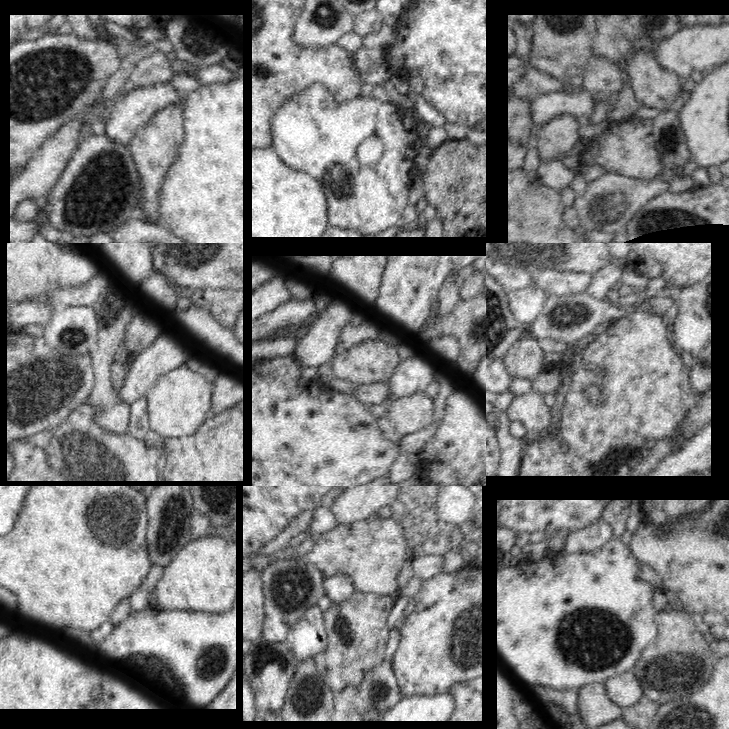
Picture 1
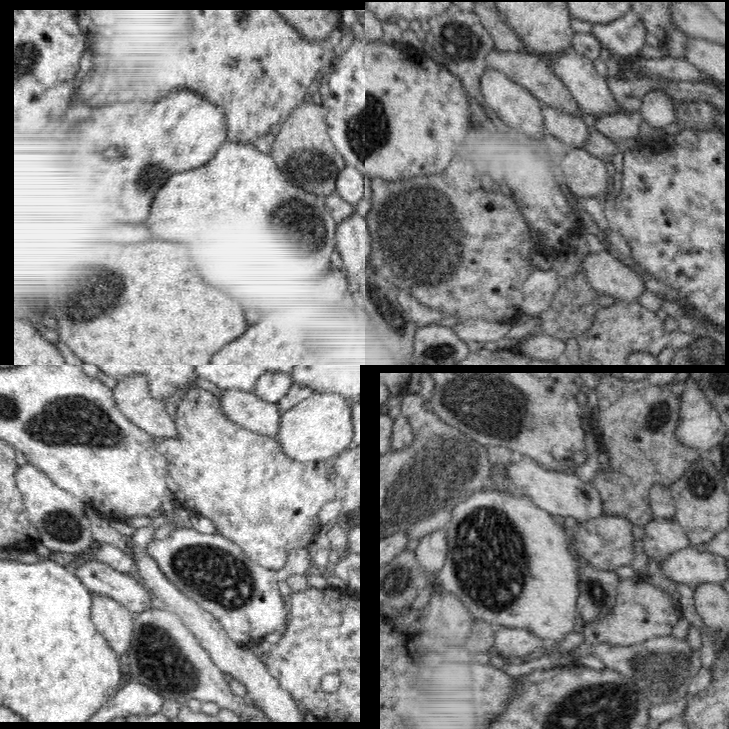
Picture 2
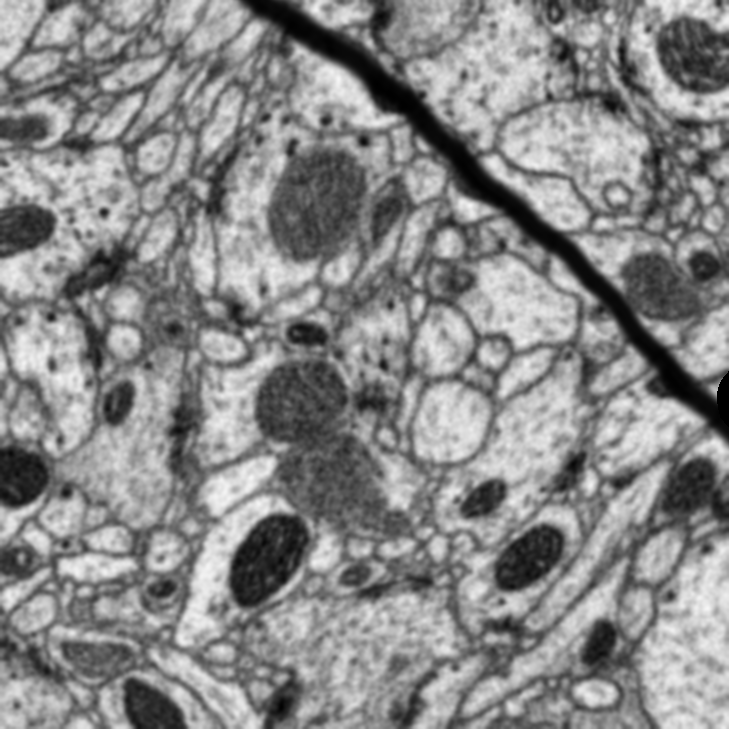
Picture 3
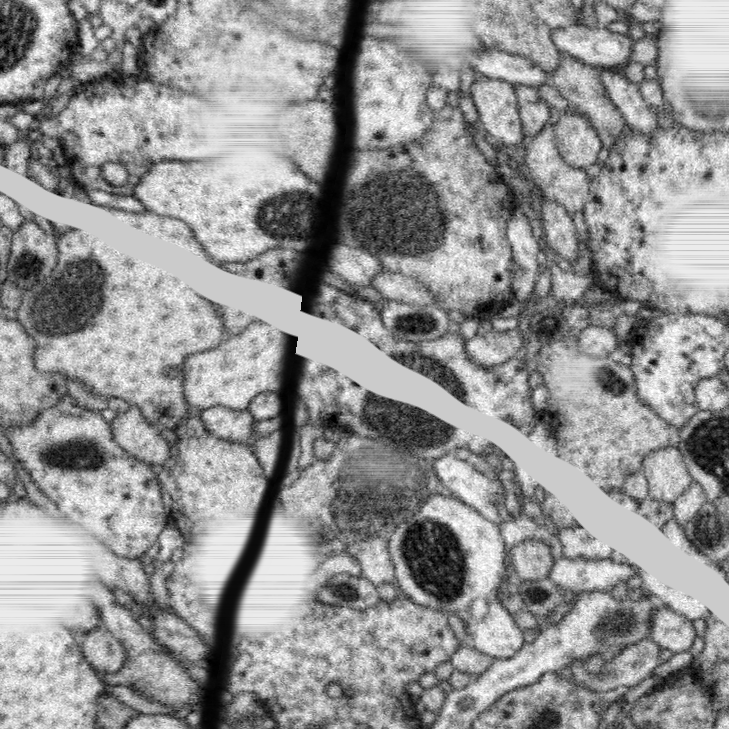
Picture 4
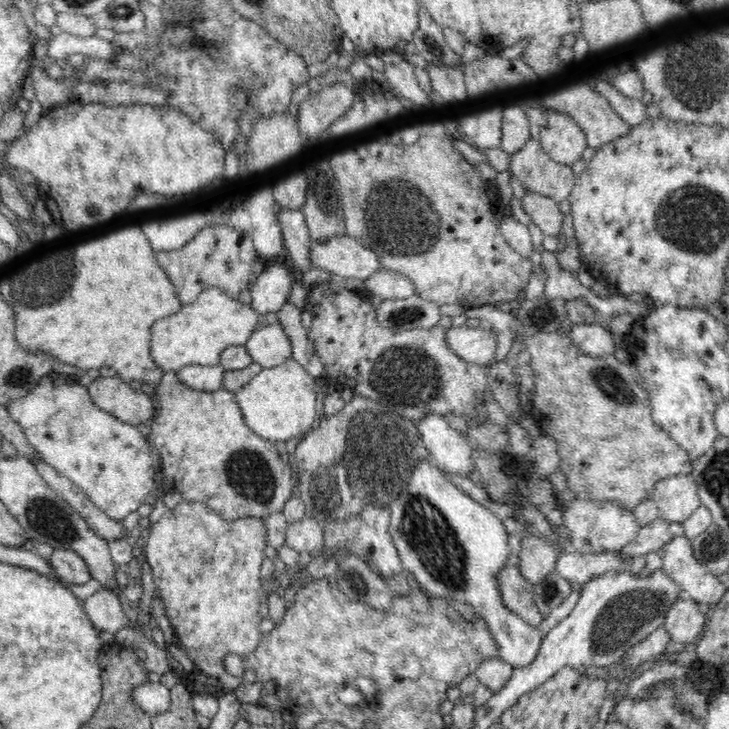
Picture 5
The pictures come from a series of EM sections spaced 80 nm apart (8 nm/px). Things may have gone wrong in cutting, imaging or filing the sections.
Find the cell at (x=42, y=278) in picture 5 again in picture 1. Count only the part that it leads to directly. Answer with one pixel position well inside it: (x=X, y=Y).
(x=78, y=548)

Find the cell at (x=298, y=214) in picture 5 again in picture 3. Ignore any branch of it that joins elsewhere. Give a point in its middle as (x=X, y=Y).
(x=417, y=233)

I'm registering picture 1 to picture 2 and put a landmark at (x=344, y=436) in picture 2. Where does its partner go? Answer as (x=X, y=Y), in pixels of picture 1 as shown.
(x=160, y=417)

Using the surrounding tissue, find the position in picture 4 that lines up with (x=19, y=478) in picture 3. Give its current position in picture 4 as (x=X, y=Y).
(x=717, y=438)

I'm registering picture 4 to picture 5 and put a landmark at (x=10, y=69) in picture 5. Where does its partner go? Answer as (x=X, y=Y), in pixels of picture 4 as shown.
(x=46, y=52)

